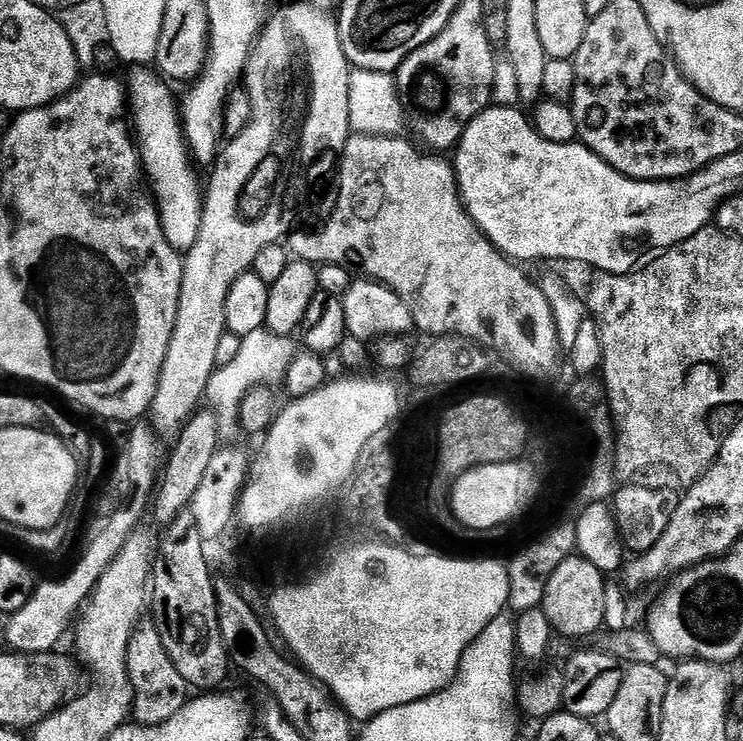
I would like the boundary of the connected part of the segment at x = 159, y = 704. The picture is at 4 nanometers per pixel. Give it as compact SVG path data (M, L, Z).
M152 626L137 629L127 648L127 673L133 692L132 718L140 725L161 725L178 714L188 701L189 686L170 660L158 632Z

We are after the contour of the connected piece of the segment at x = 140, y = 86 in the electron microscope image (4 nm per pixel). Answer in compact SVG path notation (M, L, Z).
M136 70L126 84L130 97L130 124L134 129L134 139L140 149L140 163L144 165L144 175L150 183L156 206L160 210L162 234L174 250L187 254L198 242L198 230L202 226L204 196L202 186L194 180L192 160L184 142L182 112L178 100L172 97L169 85L155 71Z

